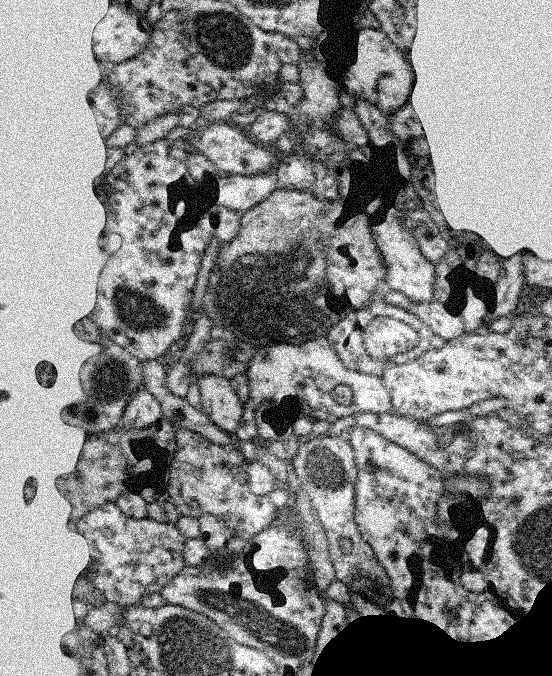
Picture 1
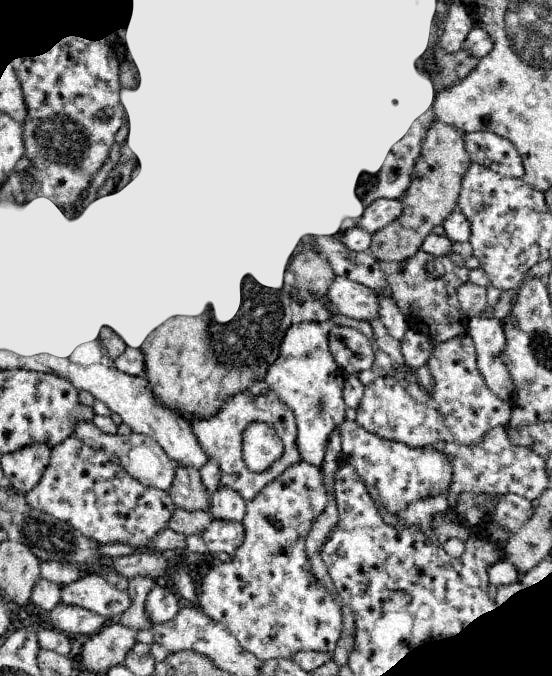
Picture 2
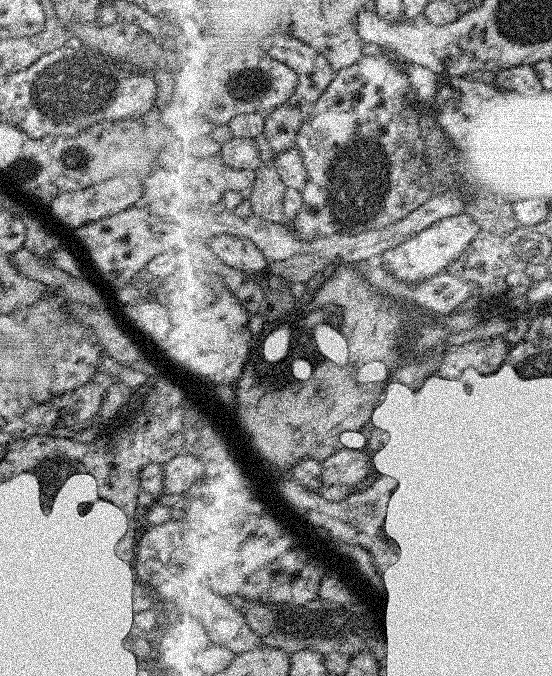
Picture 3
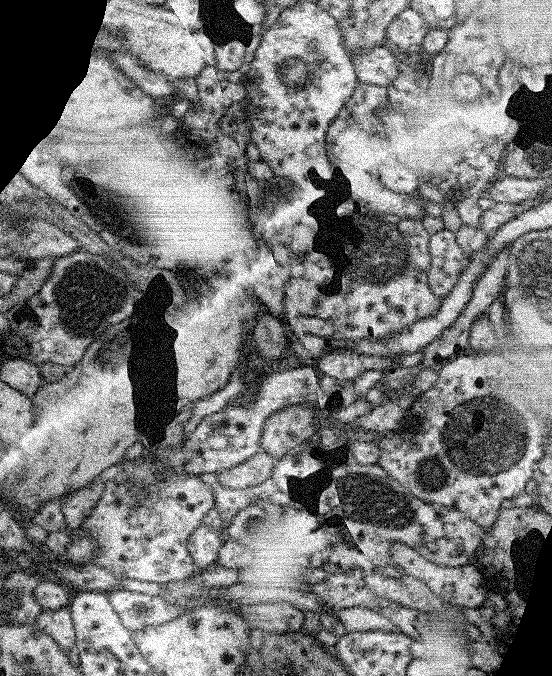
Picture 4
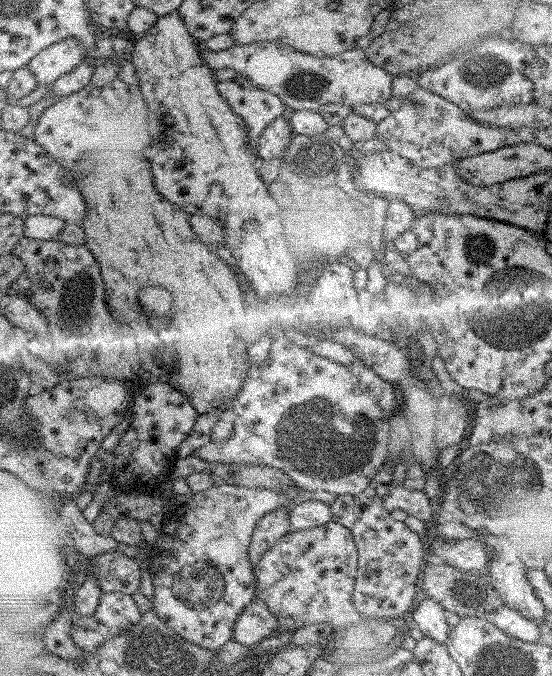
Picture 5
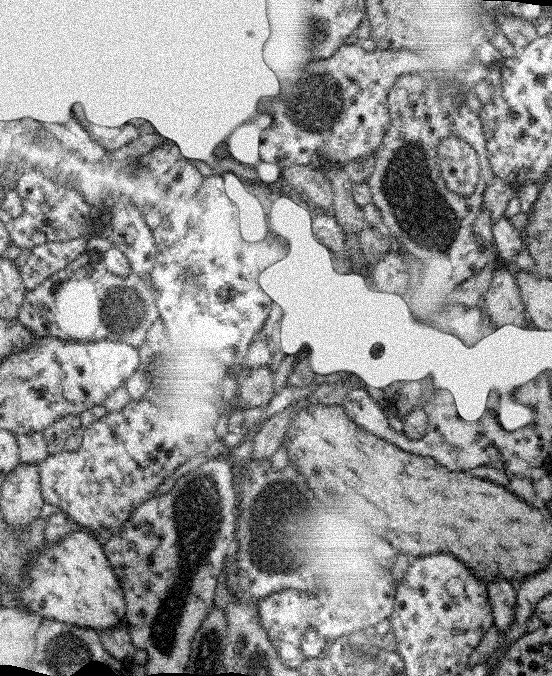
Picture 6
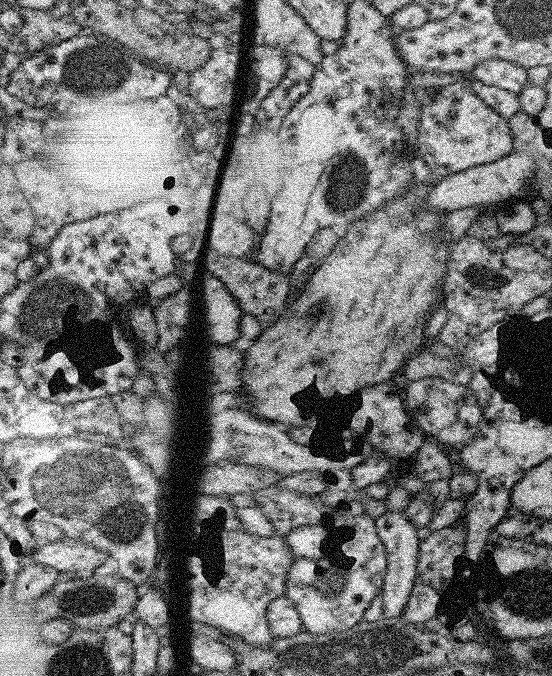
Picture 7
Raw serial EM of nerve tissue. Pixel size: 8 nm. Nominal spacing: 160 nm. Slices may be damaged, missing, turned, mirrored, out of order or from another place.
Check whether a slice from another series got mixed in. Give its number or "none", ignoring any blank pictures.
none

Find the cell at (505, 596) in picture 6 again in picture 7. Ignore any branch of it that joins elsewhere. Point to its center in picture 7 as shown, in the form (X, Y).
(460, 132)

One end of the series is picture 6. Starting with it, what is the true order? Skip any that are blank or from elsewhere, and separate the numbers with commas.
6, 4, 5, 7, 3, 2, 1

